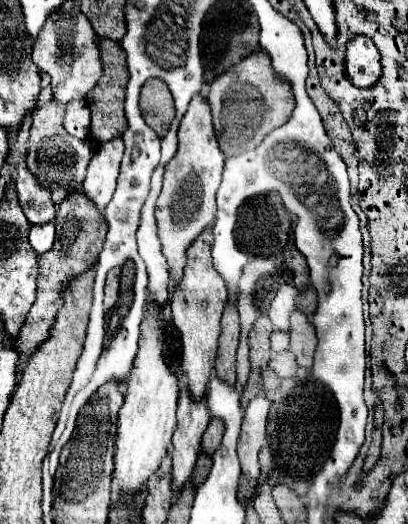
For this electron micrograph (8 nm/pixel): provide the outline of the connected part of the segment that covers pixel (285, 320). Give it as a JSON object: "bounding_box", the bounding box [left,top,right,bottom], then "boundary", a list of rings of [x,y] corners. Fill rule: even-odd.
{"bounding_box":[269,284,297,330],"boundary":[[[285,284],[277,290],[269,308],[269,318],[275,330],[289,330],[289,316],[295,310],[295,298],[297,298],[297,290],[293,286]]]}

